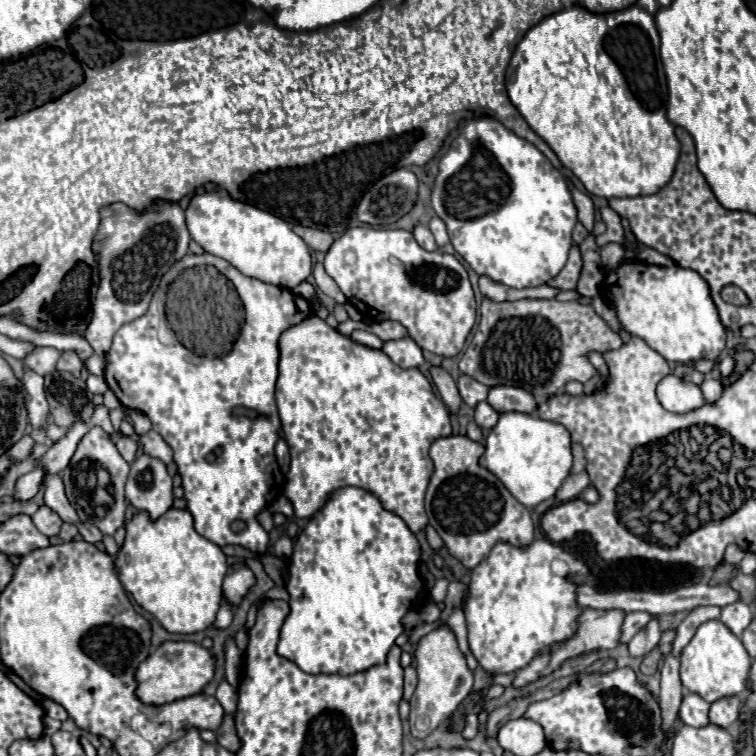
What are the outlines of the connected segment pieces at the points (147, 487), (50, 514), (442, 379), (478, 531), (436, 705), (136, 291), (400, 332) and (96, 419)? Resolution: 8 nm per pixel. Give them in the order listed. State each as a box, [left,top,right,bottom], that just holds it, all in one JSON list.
[[126,455,172,521],[32,505,62,537],[432,367,462,413],[426,435,534,569],[410,627,472,739],[84,203,190,355],[370,321,406,341],[90,405,114,437]]

